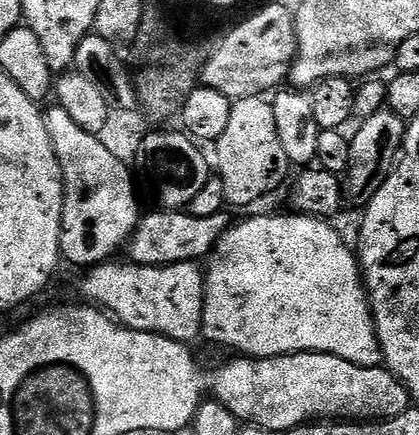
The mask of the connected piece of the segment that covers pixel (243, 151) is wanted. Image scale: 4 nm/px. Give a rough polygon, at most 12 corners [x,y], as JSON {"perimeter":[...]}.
{"perimeter":[[264,95],[233,101],[216,140],[224,203],[245,208],[291,171]]}

